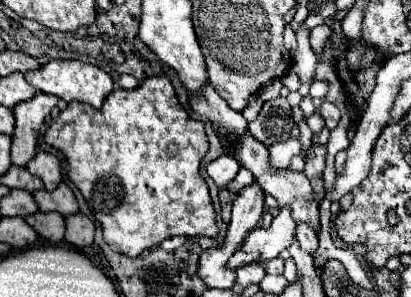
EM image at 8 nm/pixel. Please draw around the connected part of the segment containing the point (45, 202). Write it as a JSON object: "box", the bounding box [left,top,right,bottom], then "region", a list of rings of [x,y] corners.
{"box":[32,182,78,216],"region":[[[62,182],[54,192],[46,192],[46,190],[36,190],[32,192],[36,204],[40,204],[40,212],[50,212],[56,210],[62,216],[70,216],[78,212],[78,202],[72,194],[72,190]]]}

